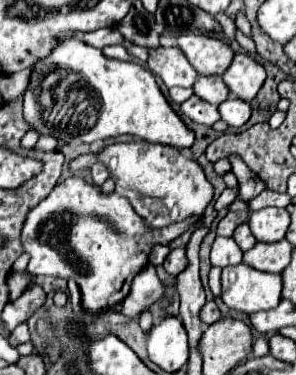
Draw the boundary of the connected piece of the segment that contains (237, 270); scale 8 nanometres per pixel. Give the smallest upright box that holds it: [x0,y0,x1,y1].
[222,264,280,314]

